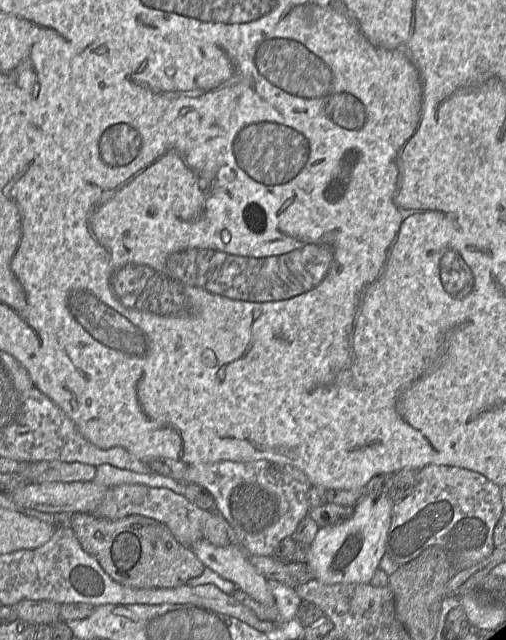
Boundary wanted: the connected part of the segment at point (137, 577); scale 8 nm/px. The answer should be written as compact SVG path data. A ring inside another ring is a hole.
M92 513L71 514L71 529L82 549L94 557L116 582L136 589L175 588L202 574L205 565L190 548L176 541L162 523L141 515L118 520L100 518Z

